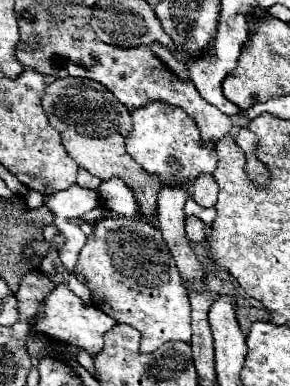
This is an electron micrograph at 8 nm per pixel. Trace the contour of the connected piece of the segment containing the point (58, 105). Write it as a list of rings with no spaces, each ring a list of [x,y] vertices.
[[[56,79],[46,87],[46,93],[42,97],[44,113],[50,121],[50,125],[62,135],[62,145],[66,153],[86,171],[94,173],[98,179],[106,181],[112,175],[120,177],[138,199],[138,205],[144,211],[144,217],[154,223],[156,217],[156,197],[160,191],[160,183],[156,177],[148,175],[128,153],[124,147],[124,137],[132,129],[132,119],[128,109],[116,101],[116,97],[98,81],[90,79]]]

